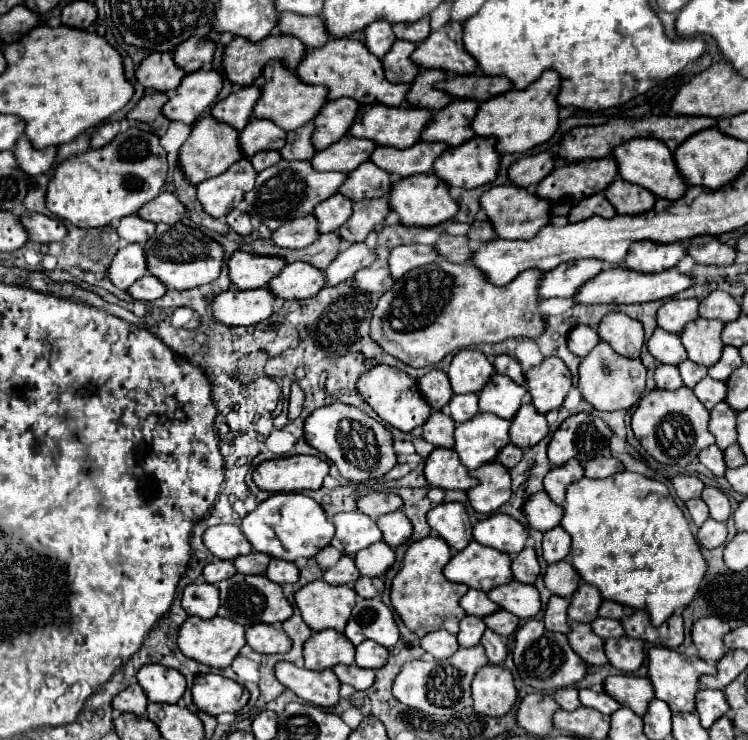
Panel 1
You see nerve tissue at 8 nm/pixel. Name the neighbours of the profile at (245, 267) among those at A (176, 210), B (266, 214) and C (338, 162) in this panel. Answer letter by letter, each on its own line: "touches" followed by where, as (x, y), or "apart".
A: apart
B: apart
C: apart

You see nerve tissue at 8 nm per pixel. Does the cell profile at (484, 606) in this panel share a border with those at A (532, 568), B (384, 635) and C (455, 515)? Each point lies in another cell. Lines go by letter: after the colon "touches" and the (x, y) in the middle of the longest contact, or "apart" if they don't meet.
A: apart
B: apart
C: apart

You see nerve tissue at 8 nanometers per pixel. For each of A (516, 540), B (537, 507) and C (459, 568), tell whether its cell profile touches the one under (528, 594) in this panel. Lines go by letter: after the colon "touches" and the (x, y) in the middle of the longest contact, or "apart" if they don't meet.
A: apart
B: apart
C: touches (499, 585)

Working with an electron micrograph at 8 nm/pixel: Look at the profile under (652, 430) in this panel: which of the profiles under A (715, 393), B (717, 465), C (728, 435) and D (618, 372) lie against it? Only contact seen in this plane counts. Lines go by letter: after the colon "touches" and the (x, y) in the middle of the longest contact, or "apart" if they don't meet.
A: touches (699, 400)
B: touches (702, 449)
C: touches (708, 429)
D: touches (636, 403)

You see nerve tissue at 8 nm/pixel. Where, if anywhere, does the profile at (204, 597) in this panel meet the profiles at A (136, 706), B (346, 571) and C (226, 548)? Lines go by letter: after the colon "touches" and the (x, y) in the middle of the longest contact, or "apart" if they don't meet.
A: apart
B: apart
C: apart

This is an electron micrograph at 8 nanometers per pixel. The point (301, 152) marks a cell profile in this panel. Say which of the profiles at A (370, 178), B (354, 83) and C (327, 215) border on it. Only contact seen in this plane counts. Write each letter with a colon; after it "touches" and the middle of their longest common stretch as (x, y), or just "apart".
A: apart
B: apart
C: apart

